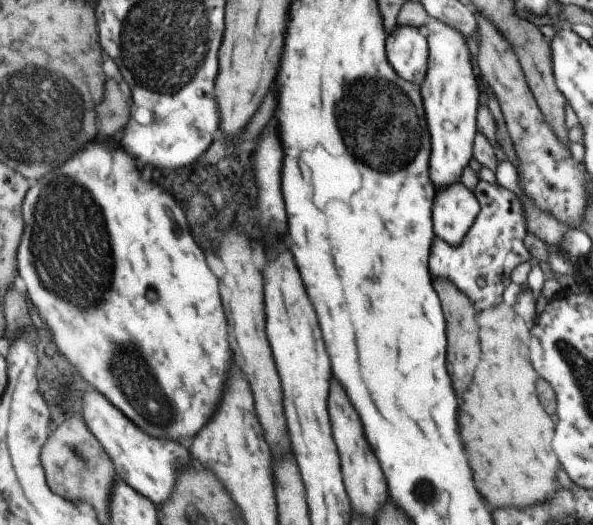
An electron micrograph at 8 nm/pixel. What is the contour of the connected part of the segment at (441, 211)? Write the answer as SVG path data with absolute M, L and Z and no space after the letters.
M463 182L441 186L435 193L431 207L433 233L454 246L465 237L479 210L474 192L467 190Z

